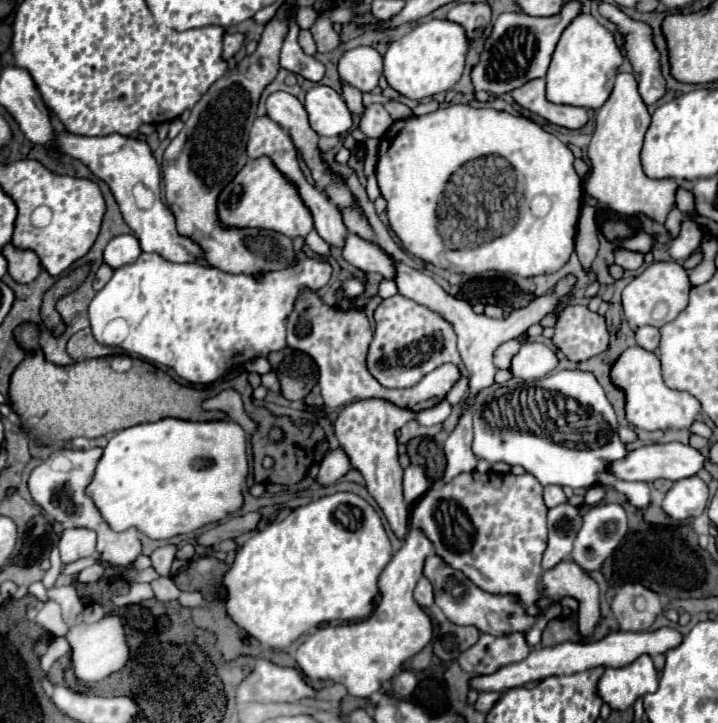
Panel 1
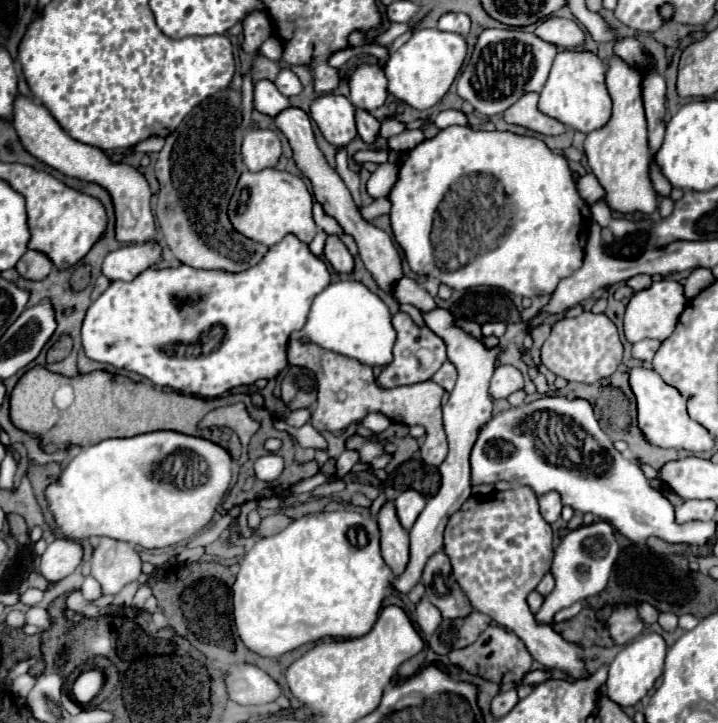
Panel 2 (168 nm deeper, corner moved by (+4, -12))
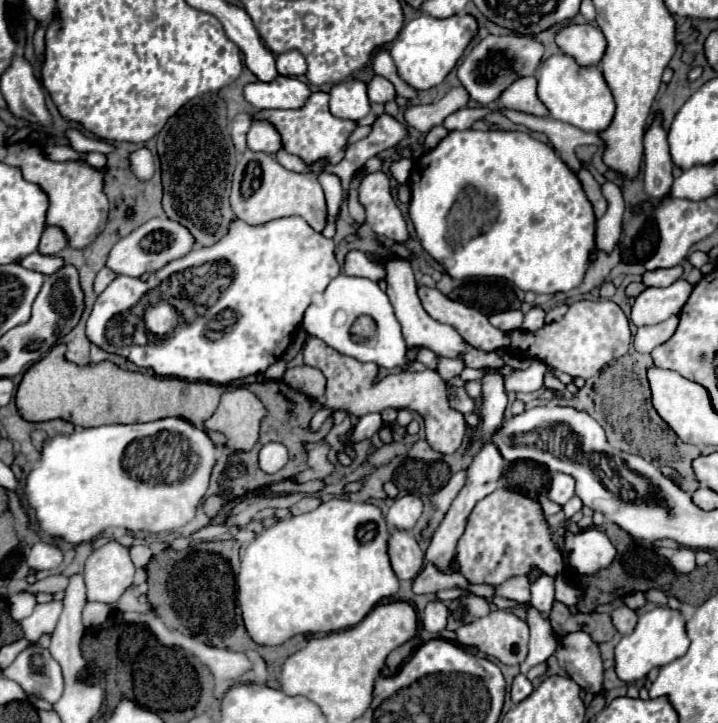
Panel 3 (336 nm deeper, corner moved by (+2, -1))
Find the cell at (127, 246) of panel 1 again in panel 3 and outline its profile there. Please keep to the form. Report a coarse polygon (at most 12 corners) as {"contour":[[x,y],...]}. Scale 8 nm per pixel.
{"contour":[[167,217],[123,237],[107,267],[141,277],[183,257],[193,237]]}

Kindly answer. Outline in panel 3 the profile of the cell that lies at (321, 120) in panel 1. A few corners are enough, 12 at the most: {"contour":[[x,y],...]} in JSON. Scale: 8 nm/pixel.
{"contour":[[343,81],[329,91],[339,119],[359,121],[369,113],[367,85]]}

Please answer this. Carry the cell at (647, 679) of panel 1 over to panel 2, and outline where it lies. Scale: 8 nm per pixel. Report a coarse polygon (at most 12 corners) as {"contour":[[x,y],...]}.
{"contour":[[643,632],[611,662],[605,694],[637,704],[663,674],[667,644]]}

